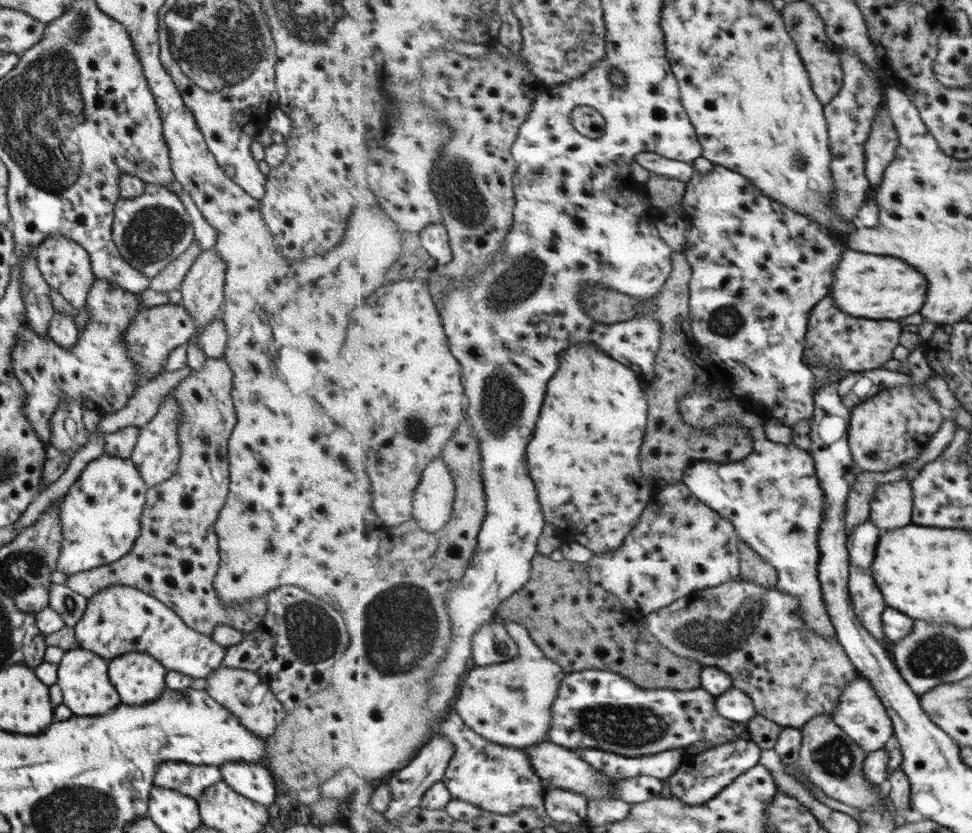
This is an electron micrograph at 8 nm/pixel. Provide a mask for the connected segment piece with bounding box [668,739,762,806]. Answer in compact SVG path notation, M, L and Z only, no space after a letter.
M737 739L727 744L707 749L705 752L689 757L668 779L671 794L699 806L714 799L721 791L729 787L738 776L745 774L760 763L762 748L753 740Z

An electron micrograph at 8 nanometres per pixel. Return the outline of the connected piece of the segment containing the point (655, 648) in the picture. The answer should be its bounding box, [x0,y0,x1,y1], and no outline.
[497,554,705,690]

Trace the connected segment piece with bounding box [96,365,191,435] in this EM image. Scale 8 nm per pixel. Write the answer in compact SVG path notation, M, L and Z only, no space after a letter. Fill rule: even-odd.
M185 365L181 370L156 374L152 379L137 386L123 408L113 414L103 414L96 424L96 430L106 435L127 426L139 427L149 422L155 416L161 399L190 371Z

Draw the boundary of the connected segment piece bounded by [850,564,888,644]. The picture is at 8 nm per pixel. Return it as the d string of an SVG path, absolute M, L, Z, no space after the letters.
M851 564L850 592L858 619L881 644L885 644L886 634L882 616L888 604L885 604L885 598L881 590L877 588L877 582L871 569Z

